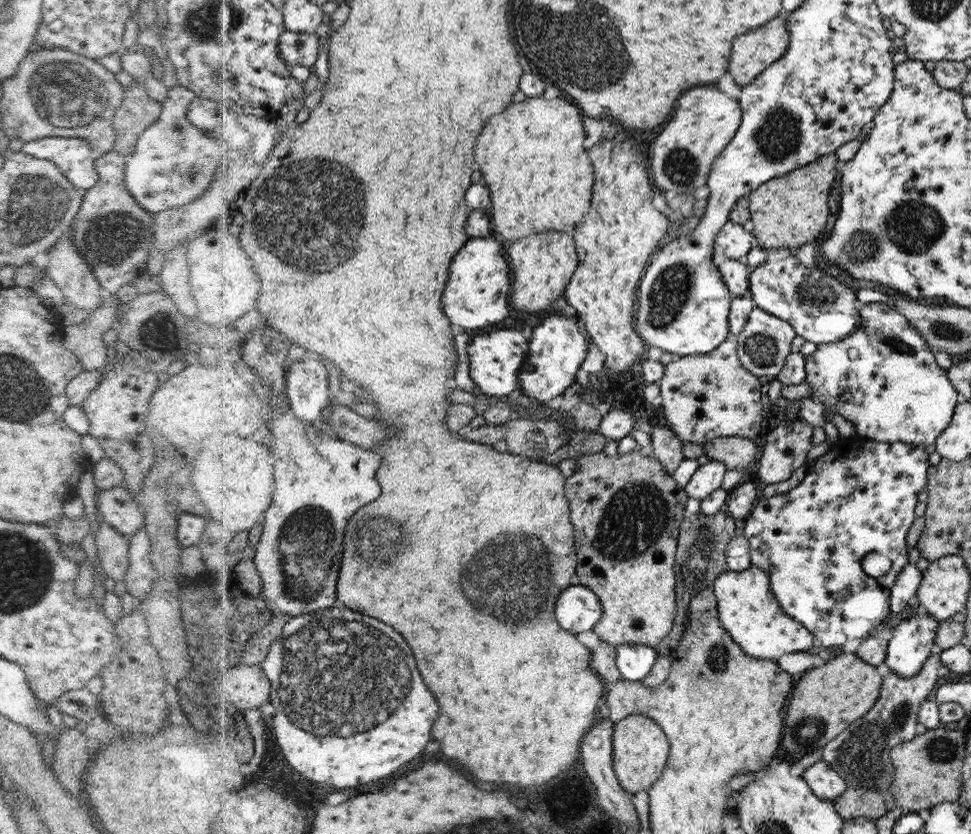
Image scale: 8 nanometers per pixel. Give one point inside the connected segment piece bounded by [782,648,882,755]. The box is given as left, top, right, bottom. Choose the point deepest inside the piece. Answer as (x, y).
(825, 701)

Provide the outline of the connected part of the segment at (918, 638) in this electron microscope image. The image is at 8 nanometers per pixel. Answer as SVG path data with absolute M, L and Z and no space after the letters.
M923 611L919 615L903 620L894 628L883 665L904 679L915 677L929 661L941 624Z

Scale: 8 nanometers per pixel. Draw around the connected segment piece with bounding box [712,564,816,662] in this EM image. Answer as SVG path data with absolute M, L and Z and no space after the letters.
M751 564L740 572L726 570L717 576L712 587L722 629L728 631L730 636L733 636L736 642L754 658L777 662L786 654L808 651L812 642L816 642L809 628L786 615L776 599L769 573L761 567Z

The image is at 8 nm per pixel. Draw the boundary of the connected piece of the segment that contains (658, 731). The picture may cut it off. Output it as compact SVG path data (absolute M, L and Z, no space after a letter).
M644 714L627 716L615 723L613 729L613 769L620 786L632 794L647 791L658 780L668 760L670 746L665 731Z

